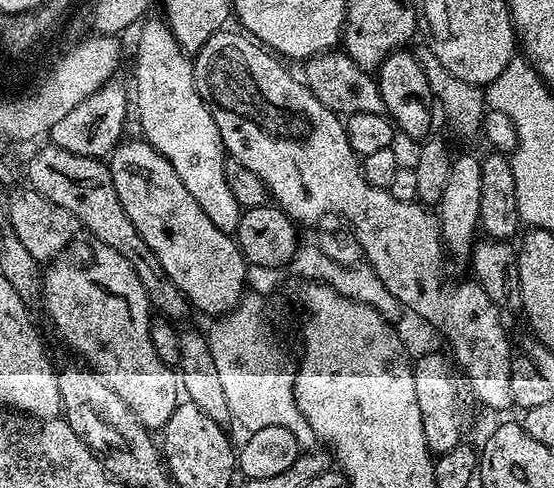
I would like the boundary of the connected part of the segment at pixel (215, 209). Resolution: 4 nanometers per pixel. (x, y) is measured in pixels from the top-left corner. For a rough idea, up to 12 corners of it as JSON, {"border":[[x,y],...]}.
{"border":[[161,17],[141,23],[141,137],[204,216],[233,235],[242,207],[191,55]]}

